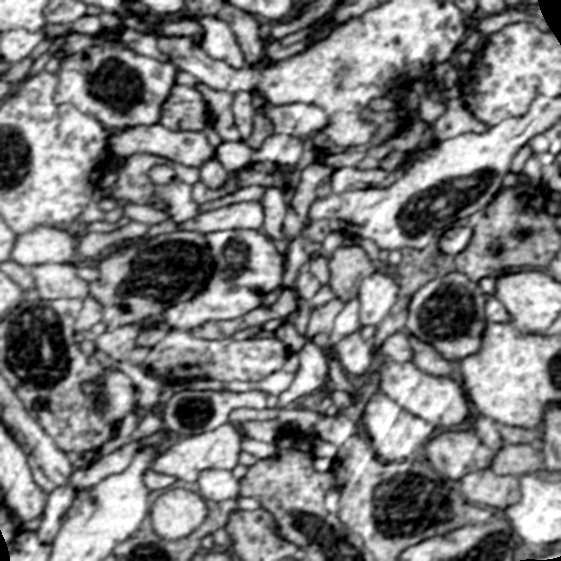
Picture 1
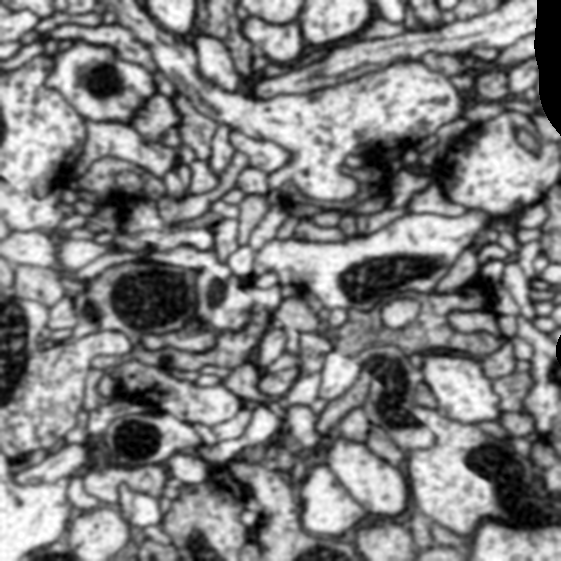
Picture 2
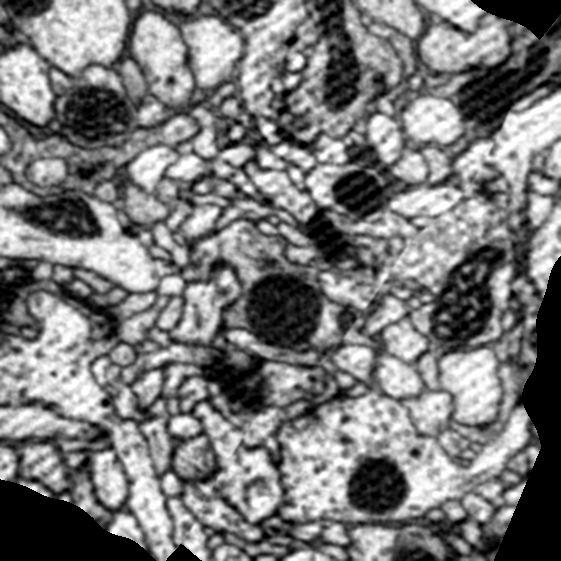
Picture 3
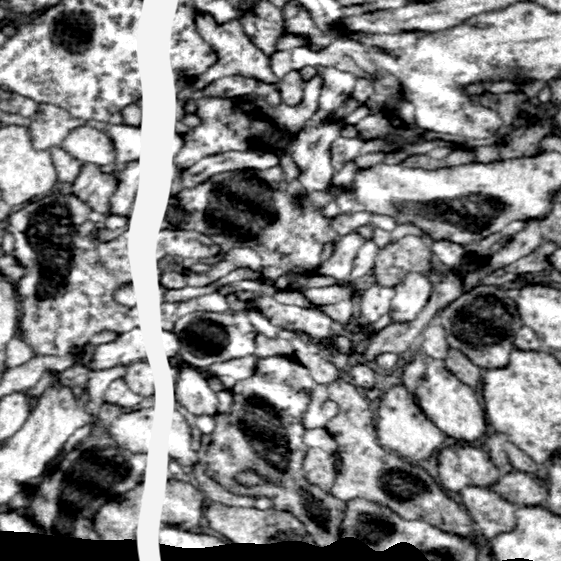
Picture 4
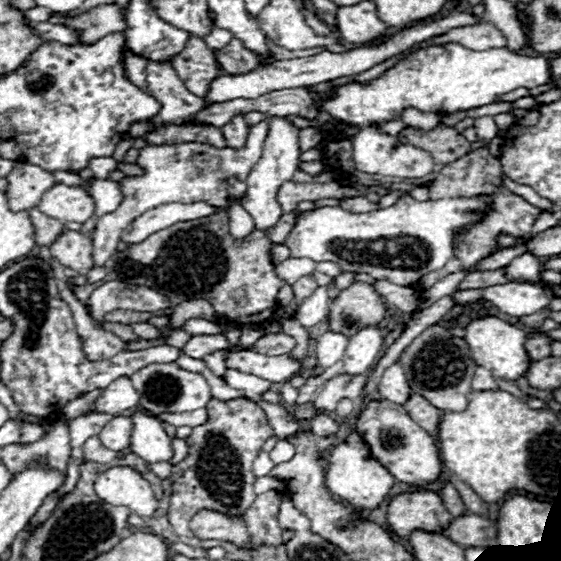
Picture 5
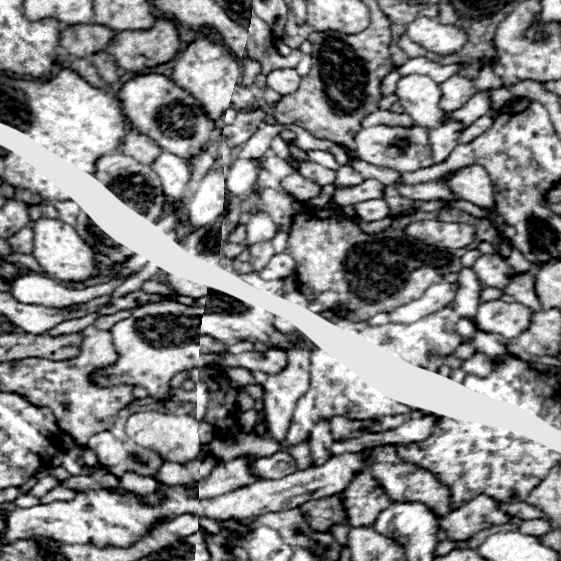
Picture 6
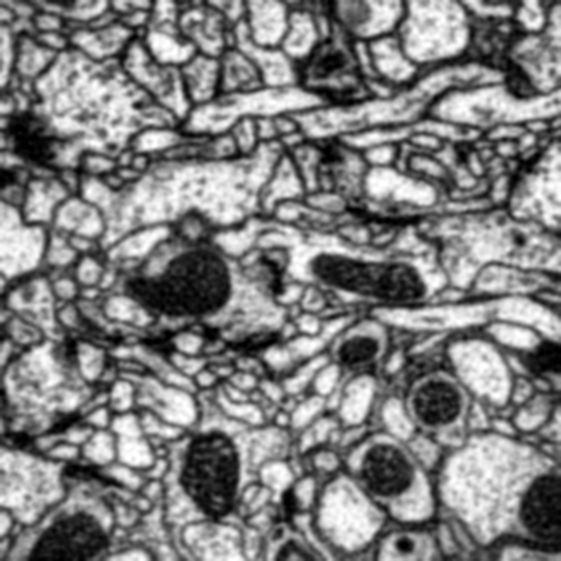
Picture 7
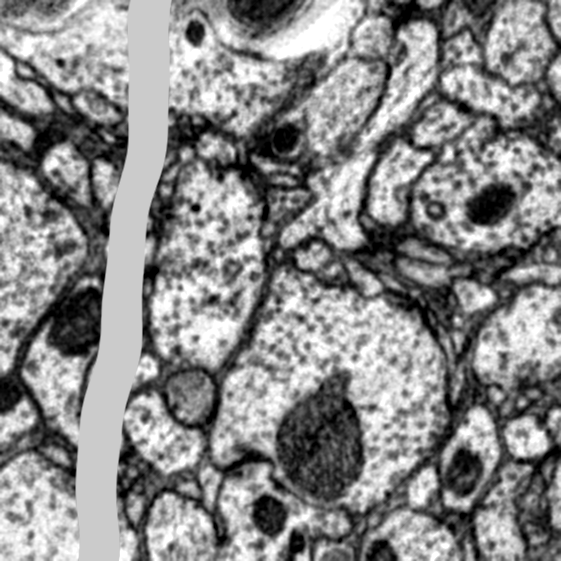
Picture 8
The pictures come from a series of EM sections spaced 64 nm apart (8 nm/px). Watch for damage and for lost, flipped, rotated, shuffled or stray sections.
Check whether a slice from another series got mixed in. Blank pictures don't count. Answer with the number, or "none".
8

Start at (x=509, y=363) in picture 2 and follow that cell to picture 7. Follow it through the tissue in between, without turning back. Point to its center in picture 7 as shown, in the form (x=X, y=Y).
(x=525, y=391)

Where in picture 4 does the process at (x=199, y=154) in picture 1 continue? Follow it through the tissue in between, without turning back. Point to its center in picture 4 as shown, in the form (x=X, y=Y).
(x=237, y=56)

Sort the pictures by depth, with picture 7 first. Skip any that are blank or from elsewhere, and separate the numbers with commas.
7, 6, 5, 4, 3, 2, 1

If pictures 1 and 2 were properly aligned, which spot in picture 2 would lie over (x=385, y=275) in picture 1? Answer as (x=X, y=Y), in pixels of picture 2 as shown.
(x=324, y=331)

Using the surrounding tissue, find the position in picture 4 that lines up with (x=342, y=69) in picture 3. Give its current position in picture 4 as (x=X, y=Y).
(x=270, y=447)

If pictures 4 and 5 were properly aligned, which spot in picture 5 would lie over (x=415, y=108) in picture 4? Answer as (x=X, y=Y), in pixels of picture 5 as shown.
(x=355, y=150)

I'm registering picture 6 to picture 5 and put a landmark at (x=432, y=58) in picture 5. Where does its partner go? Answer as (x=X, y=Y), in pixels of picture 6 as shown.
(x=123, y=540)

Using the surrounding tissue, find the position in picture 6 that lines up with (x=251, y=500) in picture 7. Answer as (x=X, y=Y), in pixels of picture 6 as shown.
(x=302, y=55)

